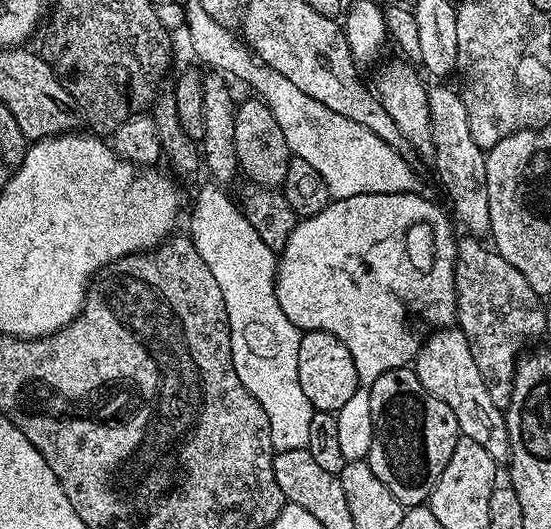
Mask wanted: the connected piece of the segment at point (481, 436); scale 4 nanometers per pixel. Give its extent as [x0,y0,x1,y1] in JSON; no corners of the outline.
[412,327,510,463]

